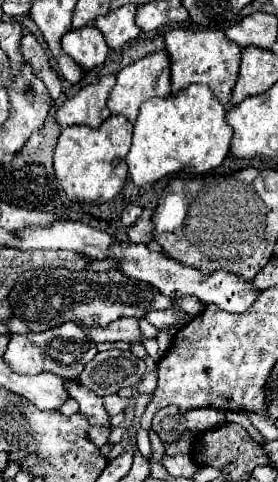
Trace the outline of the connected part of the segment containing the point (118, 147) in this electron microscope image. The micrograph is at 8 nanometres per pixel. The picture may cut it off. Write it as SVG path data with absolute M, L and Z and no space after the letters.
M110 116L98 130L70 126L62 130L54 150L54 172L66 196L74 202L104 204L118 196L128 178L126 154L132 146L132 124L124 116Z

